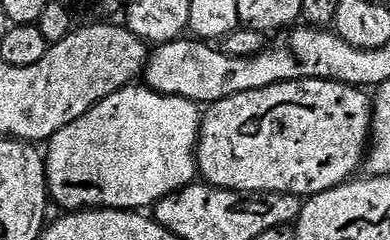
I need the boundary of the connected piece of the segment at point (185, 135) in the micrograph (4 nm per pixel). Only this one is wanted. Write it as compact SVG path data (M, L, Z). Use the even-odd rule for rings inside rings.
M139 83L139 85L129 85L107 94L106 97L101 98L73 121L67 125L64 124L60 128L61 139L67 137L69 145L75 143L75 159L77 161L75 161L75 167L67 165L67 169L63 171L65 177L69 179L69 183L75 183L75 185L57 185L57 189L61 189L61 193L57 193L57 198L61 197L61 201L65 201L61 209L65 211L81 211L85 209L81 201L93 201L89 207L93 211L137 211L133 209L145 208L148 210L157 202L163 200L165 196L177 193L196 182L196 165L192 163L192 157L190 157L190 150L193 149L193 109L190 108L191 104L192 101L187 98L165 95L151 89L146 84Z

